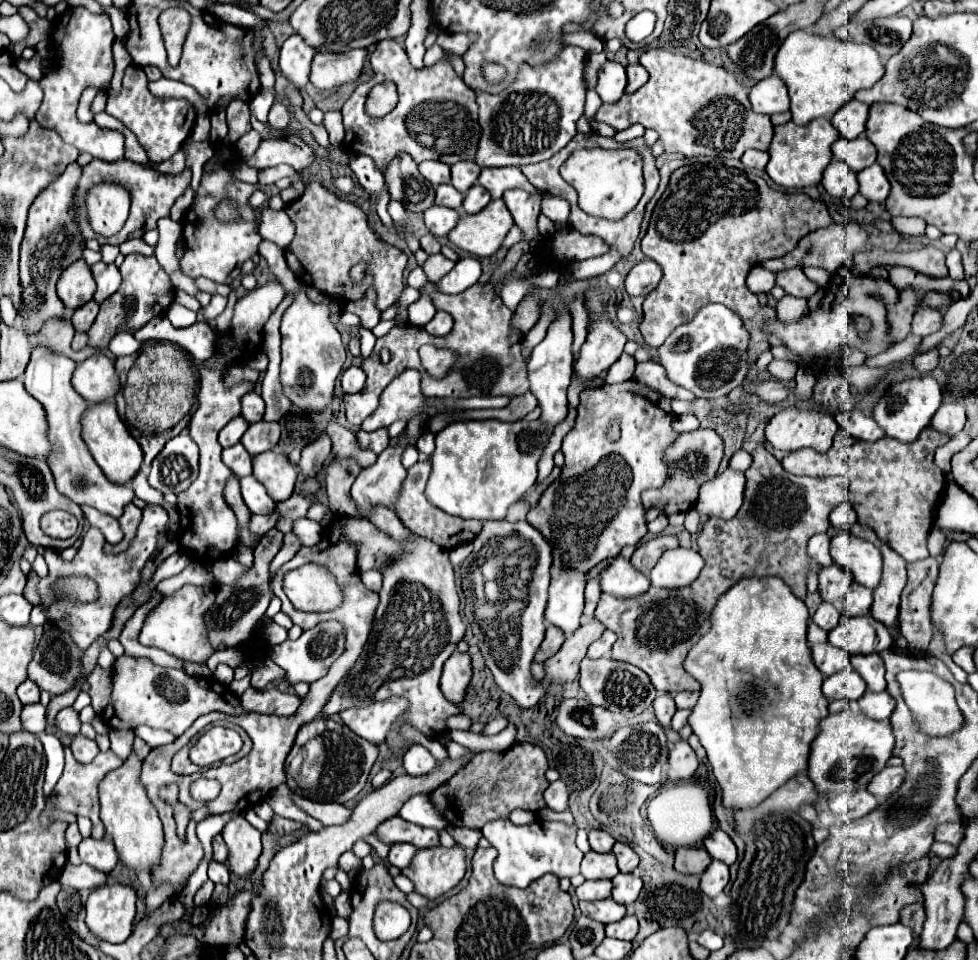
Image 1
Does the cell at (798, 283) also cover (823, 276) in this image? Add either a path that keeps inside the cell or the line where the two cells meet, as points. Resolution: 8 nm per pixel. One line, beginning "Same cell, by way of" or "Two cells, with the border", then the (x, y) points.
Two cells, with the border (803, 269), (804, 274), (810, 280), (812, 280), (812, 282), (818, 283), (821, 286), (821, 289)

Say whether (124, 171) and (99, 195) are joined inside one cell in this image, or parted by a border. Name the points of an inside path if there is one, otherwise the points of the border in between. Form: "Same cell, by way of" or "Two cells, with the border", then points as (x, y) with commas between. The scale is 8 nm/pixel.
Two cells, with the border (123, 227), (131, 208), (130, 193), (123, 186), (113, 182), (104, 182), (100, 185), (95, 185), (88, 192), (86, 198)

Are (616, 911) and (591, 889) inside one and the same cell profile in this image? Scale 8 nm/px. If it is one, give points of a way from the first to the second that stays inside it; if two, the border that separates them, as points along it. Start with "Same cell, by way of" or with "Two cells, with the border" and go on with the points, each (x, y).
Two cells, with the border (580, 901), (595, 902), (596, 900), (600, 901), (611, 897)

